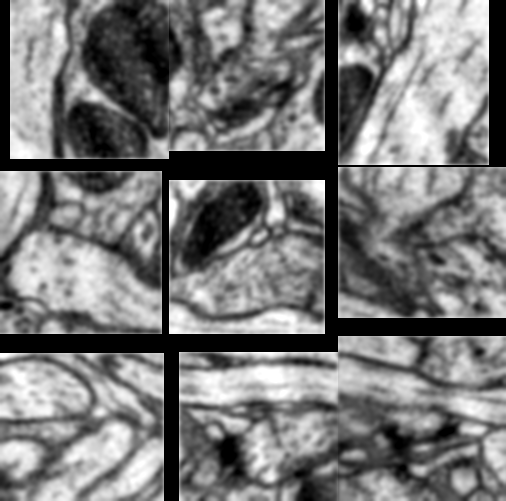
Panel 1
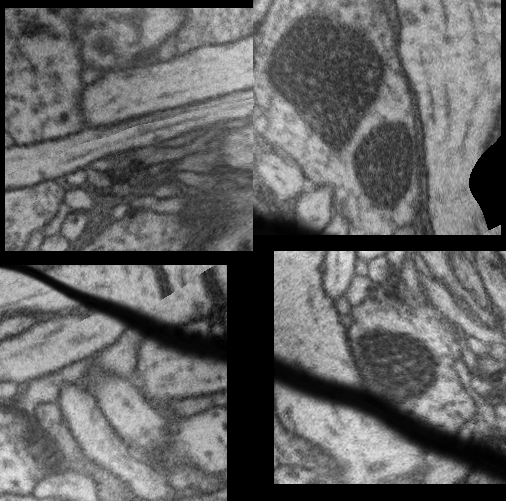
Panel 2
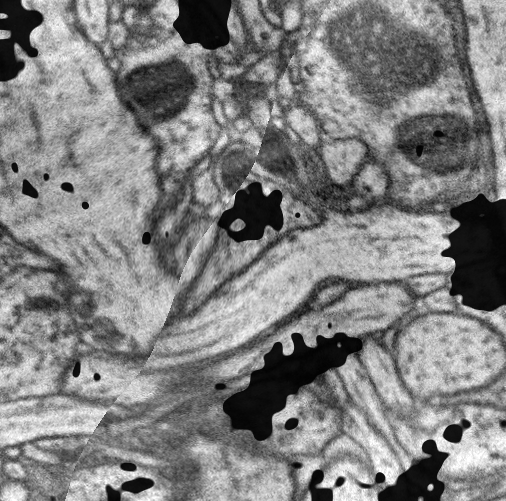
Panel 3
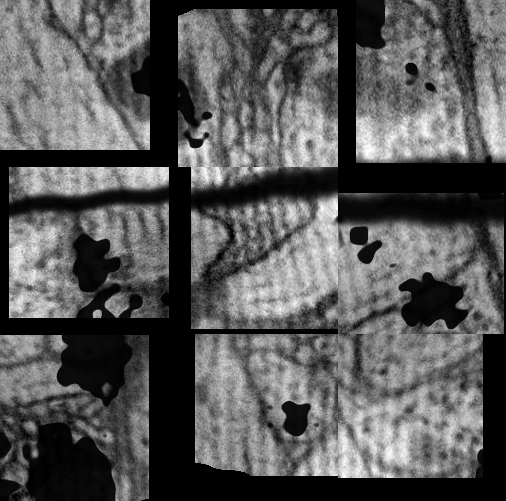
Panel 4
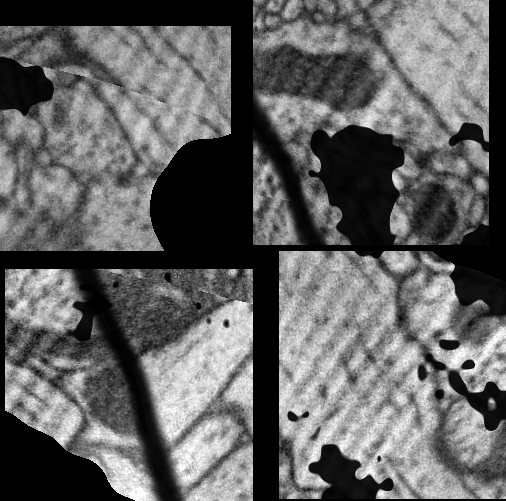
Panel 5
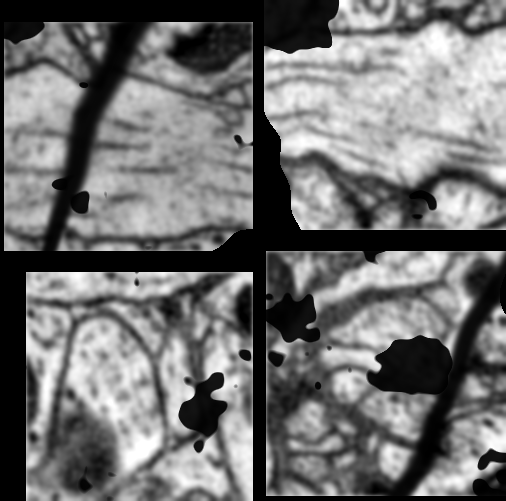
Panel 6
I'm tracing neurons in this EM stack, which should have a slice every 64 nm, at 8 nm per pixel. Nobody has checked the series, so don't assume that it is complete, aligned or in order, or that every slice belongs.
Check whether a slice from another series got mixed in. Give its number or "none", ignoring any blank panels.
none

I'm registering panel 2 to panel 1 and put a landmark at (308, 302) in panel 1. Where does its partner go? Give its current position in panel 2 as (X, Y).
(179, 44)

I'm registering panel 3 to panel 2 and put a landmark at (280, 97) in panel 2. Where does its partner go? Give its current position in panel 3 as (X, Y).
(327, 65)

